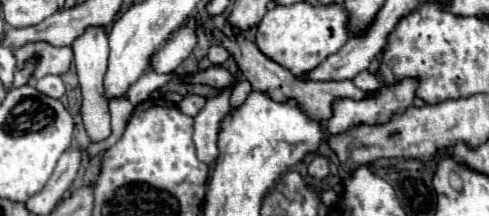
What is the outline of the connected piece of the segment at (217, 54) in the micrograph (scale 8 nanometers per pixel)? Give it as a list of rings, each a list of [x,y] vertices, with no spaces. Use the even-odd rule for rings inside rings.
[[[211,46],[207,58],[211,60],[211,64],[219,66],[219,64],[223,64],[227,58],[231,58],[231,52],[229,52],[227,48],[223,48],[223,46]]]

